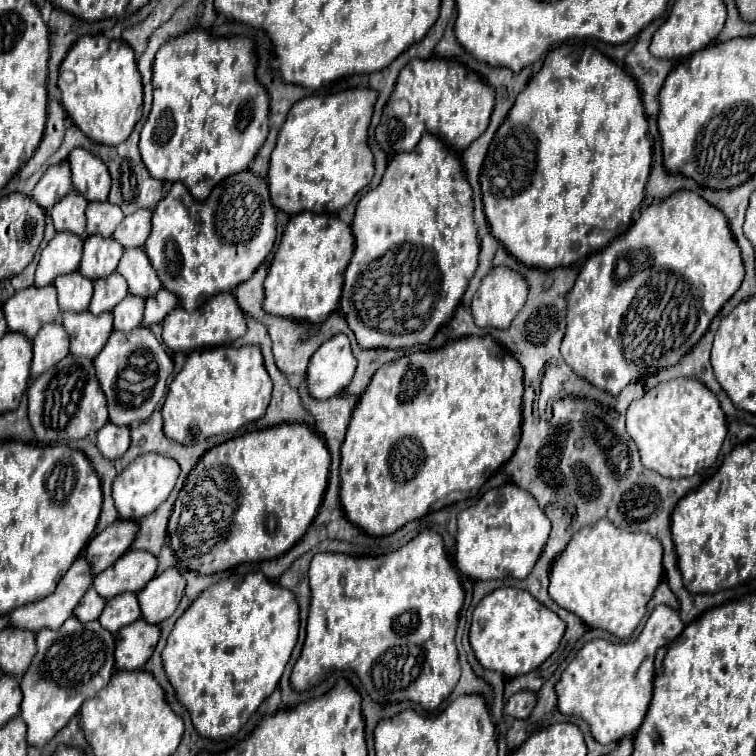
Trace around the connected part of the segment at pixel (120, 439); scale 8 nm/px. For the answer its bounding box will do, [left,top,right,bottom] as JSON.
[96,424,130,460]

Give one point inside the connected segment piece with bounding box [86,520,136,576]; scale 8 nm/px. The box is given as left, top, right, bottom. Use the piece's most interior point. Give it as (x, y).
(106, 547)

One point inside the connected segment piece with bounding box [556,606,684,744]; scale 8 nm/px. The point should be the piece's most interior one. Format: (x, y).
(609, 686)

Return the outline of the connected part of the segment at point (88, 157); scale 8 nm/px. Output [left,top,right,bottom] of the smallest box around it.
[68,148,110,202]

